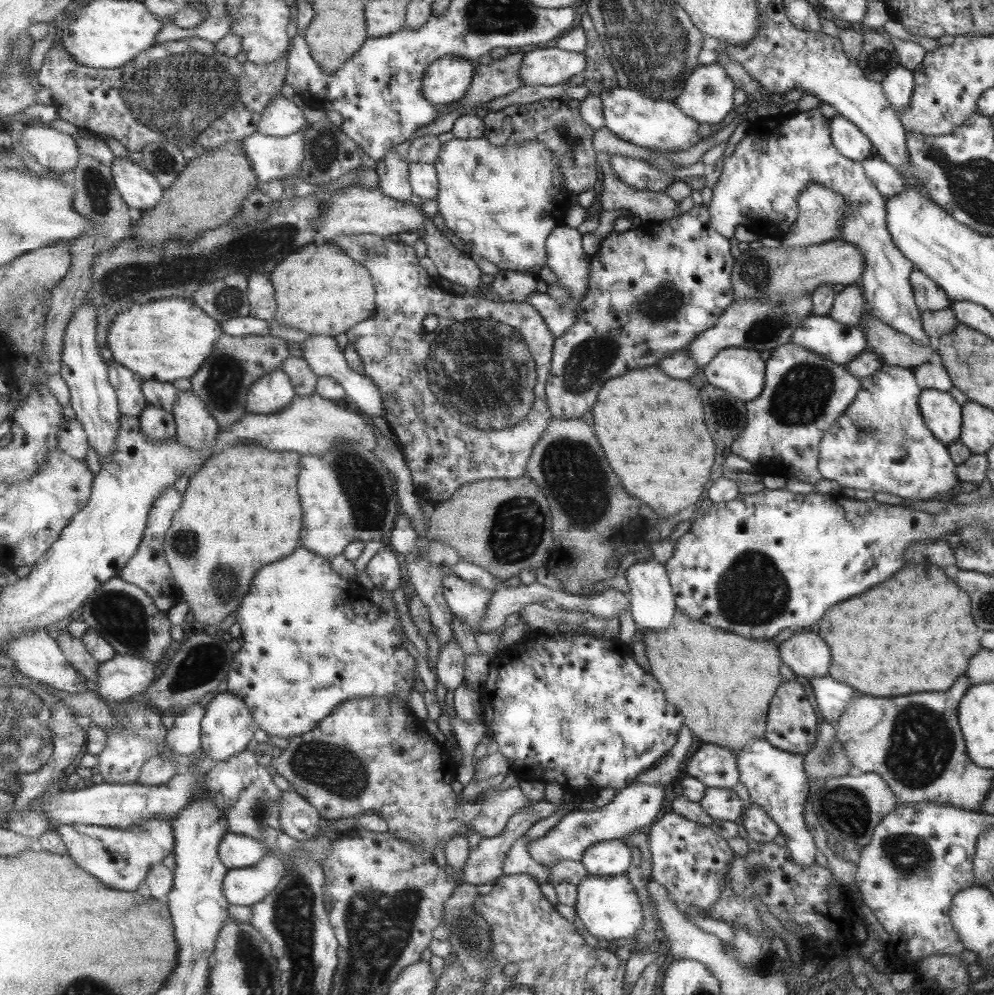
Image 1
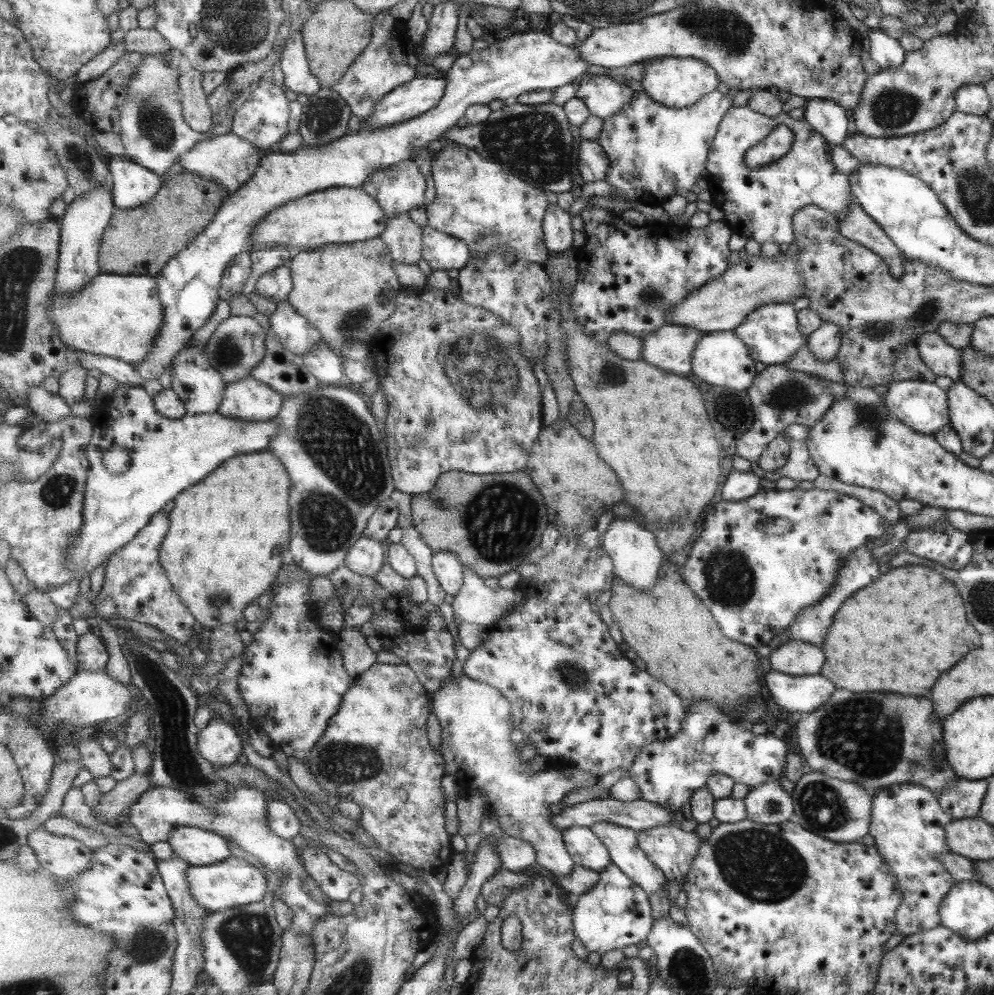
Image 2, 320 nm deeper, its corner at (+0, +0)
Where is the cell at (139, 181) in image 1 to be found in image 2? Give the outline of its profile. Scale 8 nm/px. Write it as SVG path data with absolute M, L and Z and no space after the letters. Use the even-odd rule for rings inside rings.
M113 156L108 166L112 175L113 200L119 209L135 209L146 205L162 187L161 175L136 161Z

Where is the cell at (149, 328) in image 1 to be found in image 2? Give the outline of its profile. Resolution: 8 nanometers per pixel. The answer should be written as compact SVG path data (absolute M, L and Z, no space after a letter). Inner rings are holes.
M101 273L83 288L64 297L53 294L48 316L60 332L65 344L80 352L107 356L141 364L150 352L164 326L164 304L160 299L156 277Z

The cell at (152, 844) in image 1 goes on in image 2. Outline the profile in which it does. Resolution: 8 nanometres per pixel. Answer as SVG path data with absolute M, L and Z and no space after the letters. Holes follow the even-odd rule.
M39 828L29 834L28 845L34 851L41 869L46 869L59 879L70 879L80 875L91 863L94 851L75 837L56 836Z

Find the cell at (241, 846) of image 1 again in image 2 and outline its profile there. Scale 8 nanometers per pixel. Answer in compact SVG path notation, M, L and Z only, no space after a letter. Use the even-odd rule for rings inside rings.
M196 826L177 827L173 830L169 845L190 866L209 866L228 859L231 846L225 837Z

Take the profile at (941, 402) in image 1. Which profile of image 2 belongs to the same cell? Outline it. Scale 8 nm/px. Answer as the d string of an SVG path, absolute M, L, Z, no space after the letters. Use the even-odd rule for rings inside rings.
M891 381L887 384L887 391L882 395L882 400L897 420L903 421L918 433L932 435L947 424L948 400L945 400L945 392L937 388L933 381Z

